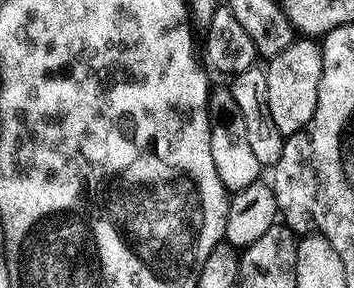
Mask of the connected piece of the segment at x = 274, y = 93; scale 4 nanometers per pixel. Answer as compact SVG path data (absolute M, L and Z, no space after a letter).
M311 37L296 38L289 49L285 49L285 53L277 53L277 57L266 60L265 82L269 89L269 113L273 117L273 125L281 129L283 136L302 131L309 125L317 109L317 89L321 85L322 64L323 48Z

